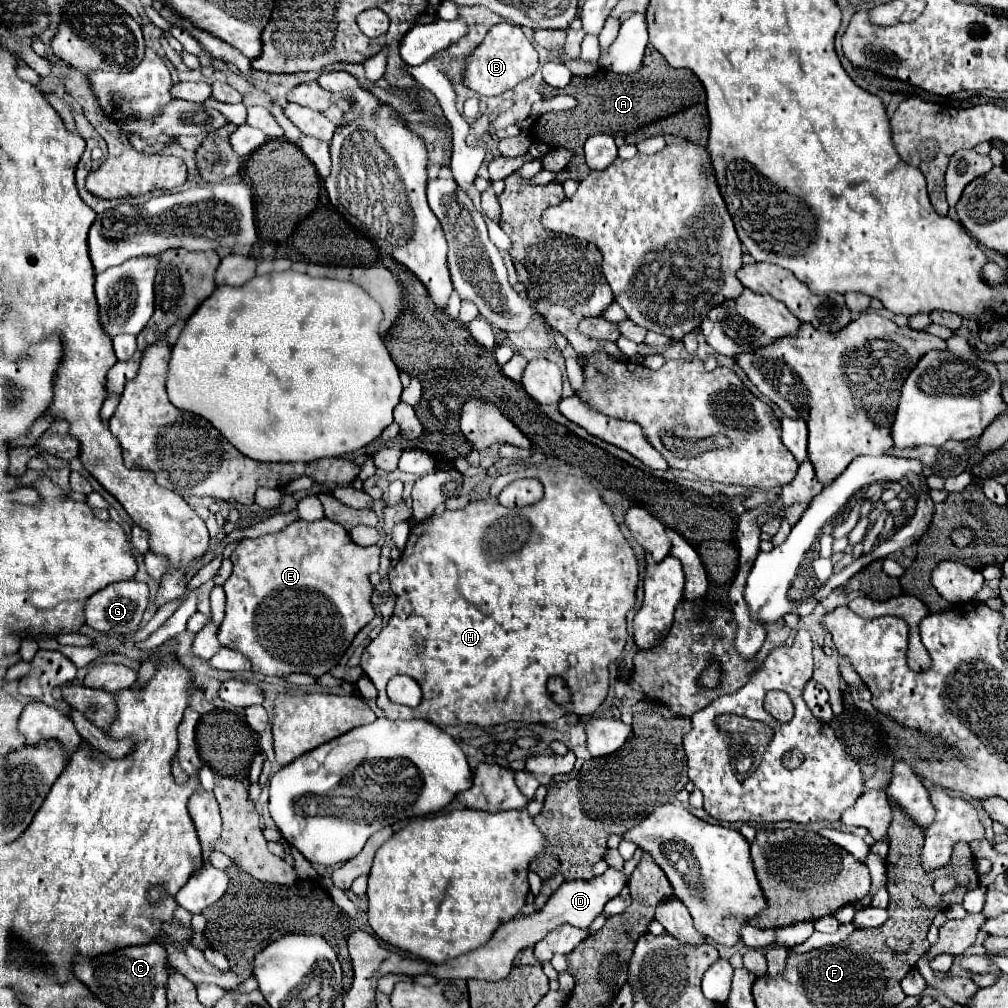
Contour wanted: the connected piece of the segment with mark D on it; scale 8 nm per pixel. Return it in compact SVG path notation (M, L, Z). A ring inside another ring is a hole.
M607 869L603 875L599 875L597 879L591 881L569 881L563 883L559 887L559 891L555 891L549 899L549 903L545 905L543 911L531 913L529 917L517 917L511 923L505 923L503 927L497 929L497 933L479 949L469 951L465 955L459 955L451 961L445 961L441 965L429 965L427 975L435 977L435 979L485 979L485 981L501 981L509 975L509 971L513 969L513 961L517 957L519 951L523 951L525 947L535 945L539 939L545 937L547 931L559 927L561 923L569 923L573 927L589 927L593 923L593 919L603 911L605 903L613 897L617 897L621 893L621 889L625 887L625 875L623 871L617 869Z

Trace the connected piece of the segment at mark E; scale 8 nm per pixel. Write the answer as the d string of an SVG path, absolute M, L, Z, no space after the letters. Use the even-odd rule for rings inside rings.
M319 519L319 521L295 521L291 525L287 525L285 529L281 529L279 533L271 533L271 535L263 535L257 539L243 539L237 549L231 553L231 561L233 561L233 573L227 579L227 583L223 585L225 595L227 595L227 605L225 605L225 619L219 627L217 639L223 647L233 649L243 653L249 661L251 661L251 671L253 673L261 673L261 675L275 675L275 677L285 677L291 673L309 673L315 677L321 677L323 673L327 673L331 667L335 667L339 663L339 659L343 657L343 653L347 651L347 647L351 645L353 637L375 617L375 611L371 607L371 593L373 593L373 585L369 581L369 575L373 571L377 571L379 567L379 547L371 545L371 547L359 547L351 541L349 533L335 521L329 519Z

